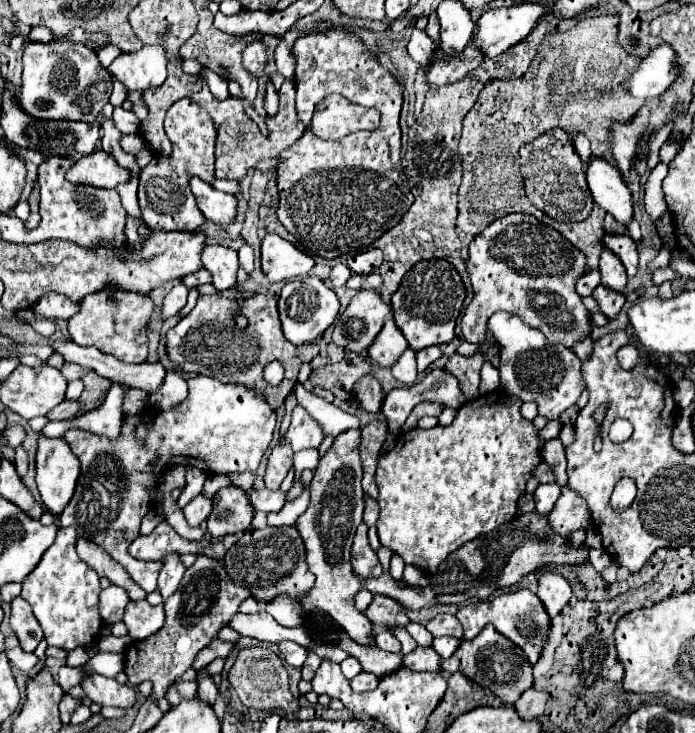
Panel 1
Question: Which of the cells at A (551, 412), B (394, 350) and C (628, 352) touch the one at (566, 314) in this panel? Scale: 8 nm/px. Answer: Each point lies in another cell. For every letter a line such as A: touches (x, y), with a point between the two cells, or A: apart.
A: touches (528, 325)
B: apart
C: apart

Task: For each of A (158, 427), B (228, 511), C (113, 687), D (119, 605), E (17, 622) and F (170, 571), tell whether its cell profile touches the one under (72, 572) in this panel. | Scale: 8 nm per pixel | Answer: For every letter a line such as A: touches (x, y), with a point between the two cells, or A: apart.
A: touches (74, 529)
B: apart
C: apart
D: touches (98, 606)
E: touches (33, 614)
F: apart

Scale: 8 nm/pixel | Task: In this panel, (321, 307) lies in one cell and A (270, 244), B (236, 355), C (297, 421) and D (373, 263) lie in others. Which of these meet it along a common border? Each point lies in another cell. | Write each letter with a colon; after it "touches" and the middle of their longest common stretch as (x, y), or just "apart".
A: touches (296, 278)
B: touches (282, 330)
C: apart
D: apart

